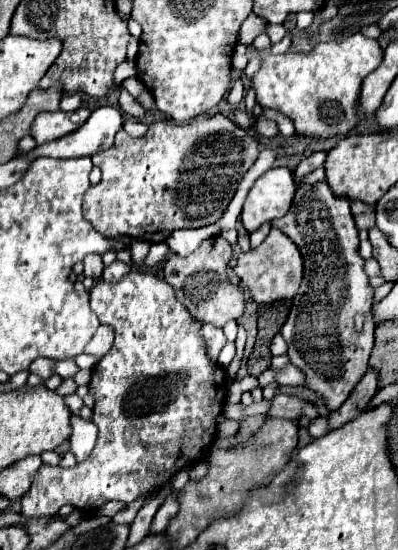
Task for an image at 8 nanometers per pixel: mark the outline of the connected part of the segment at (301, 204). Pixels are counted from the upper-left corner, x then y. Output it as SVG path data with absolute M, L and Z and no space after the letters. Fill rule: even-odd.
M317 182L313 186L299 186L297 194L293 198L293 204L289 212L283 218L277 218L271 222L273 228L279 228L285 232L301 250L303 262L305 262L305 276L301 282L301 288L293 300L291 312L287 322L281 328L281 334L289 346L289 360L297 368L301 368L305 374L317 374L313 380L313 388L325 396L327 408L337 410L351 394L351 390L357 386L361 376L367 370L369 354L373 348L373 316L369 314L373 306L373 288L369 286L369 278L363 272L363 258L359 254L359 238L357 238L357 226L353 222L349 200L345 196L337 196L327 182ZM355 314L365 316L365 330L355 330Z

